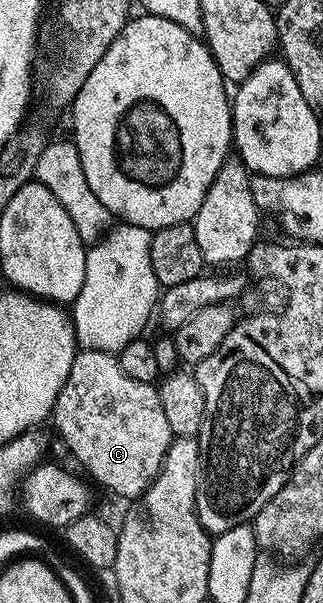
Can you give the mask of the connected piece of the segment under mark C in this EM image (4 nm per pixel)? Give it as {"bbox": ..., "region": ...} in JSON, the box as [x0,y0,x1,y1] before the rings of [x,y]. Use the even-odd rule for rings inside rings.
{"bbox":[54,347,173,499],"region":[[[94,347],[76,352],[69,379],[65,379],[65,387],[61,387],[55,400],[54,421],[64,443],[71,448],[72,455],[83,464],[82,472],[96,486],[104,485],[109,492],[130,499],[142,497],[144,491],[155,482],[173,440],[171,428],[165,420],[165,411],[161,408],[158,388],[154,384],[131,379],[119,366],[118,356]]]}

